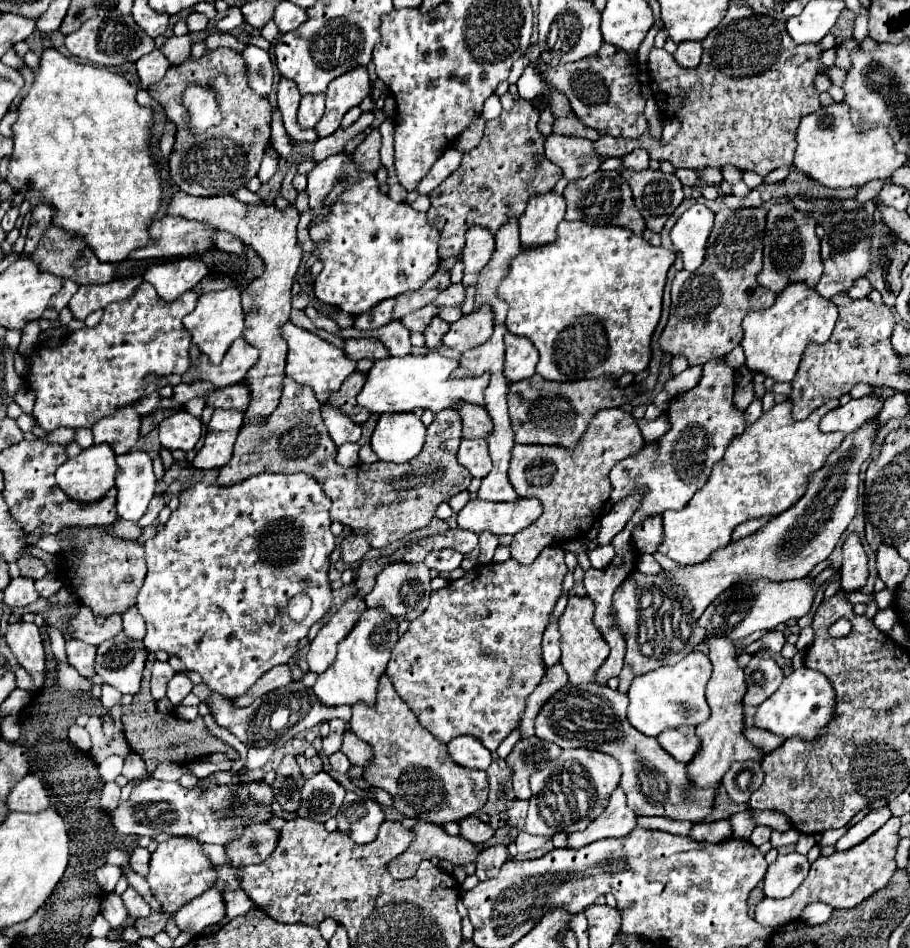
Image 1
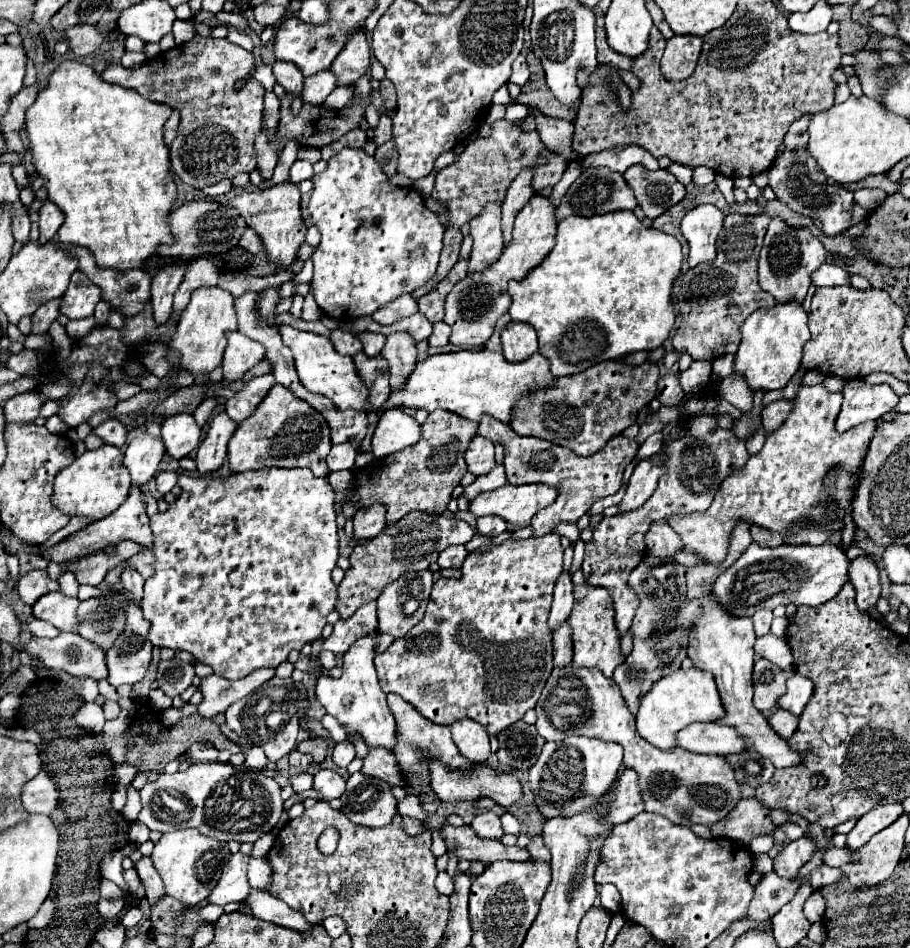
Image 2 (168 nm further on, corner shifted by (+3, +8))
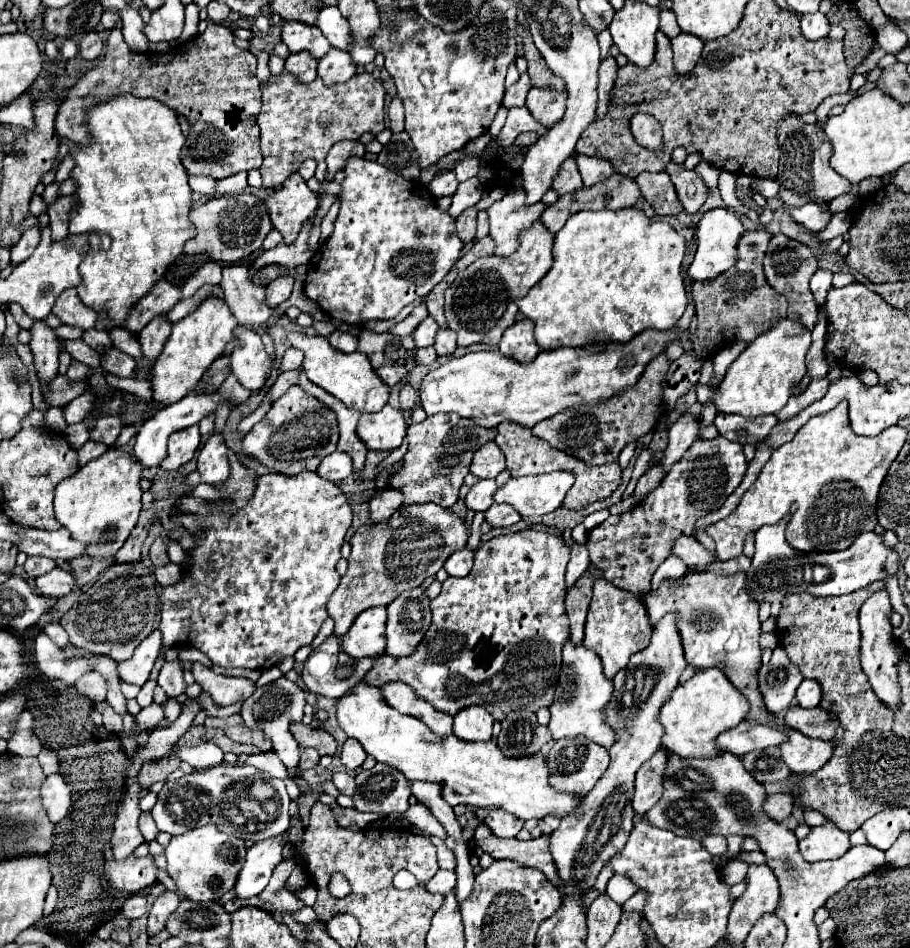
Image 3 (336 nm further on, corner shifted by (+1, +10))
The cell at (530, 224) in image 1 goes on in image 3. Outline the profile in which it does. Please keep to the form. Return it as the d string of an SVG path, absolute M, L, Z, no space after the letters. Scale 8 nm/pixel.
M535 220L529 228L519 234L521 246L511 256L489 256L475 260L469 268L457 274L455 282L445 290L445 316L447 326L457 332L457 344L469 346L483 342L497 346L505 328L515 322L517 304L515 300L525 296L531 286L535 286L553 264L553 234L545 224Z

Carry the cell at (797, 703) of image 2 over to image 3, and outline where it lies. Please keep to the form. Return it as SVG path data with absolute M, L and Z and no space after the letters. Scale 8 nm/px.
M803 680L797 688L797 702L801 708L815 708L821 700L821 686L817 680Z

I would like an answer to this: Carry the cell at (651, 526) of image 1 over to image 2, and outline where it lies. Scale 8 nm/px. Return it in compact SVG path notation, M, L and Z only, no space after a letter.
M655 522L647 532L647 550L651 556L671 558L675 552L683 550L683 540L667 522Z

